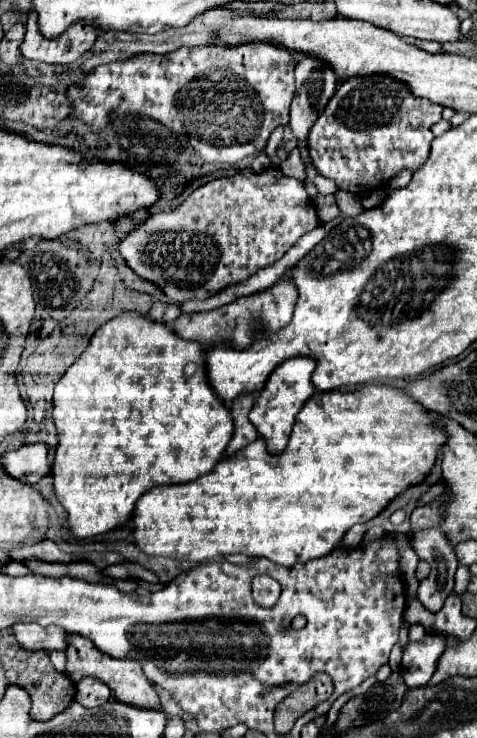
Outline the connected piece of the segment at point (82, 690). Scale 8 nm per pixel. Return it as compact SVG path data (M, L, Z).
M83 678L81 682L77 682L77 696L75 696L75 700L79 704L83 704L85 708L101 706L101 704L105 704L109 700L109 696L111 696L111 690L101 680Z

